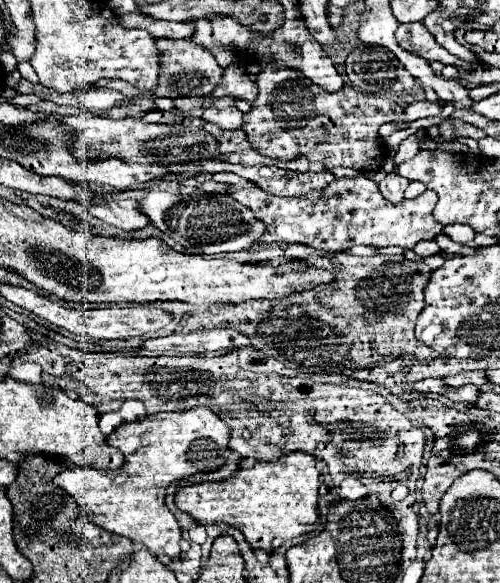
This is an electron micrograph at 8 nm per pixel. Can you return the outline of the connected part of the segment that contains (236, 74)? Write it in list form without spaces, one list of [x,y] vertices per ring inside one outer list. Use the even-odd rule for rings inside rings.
[[[234,60],[224,70],[224,76],[222,76],[222,82],[214,88],[212,92],[212,98],[220,98],[220,96],[232,96],[232,98],[238,98],[238,100],[246,100],[246,102],[254,102],[256,96],[258,96],[258,86],[256,82],[252,82],[248,76],[246,76],[246,70],[244,70],[244,62],[240,60]]]

